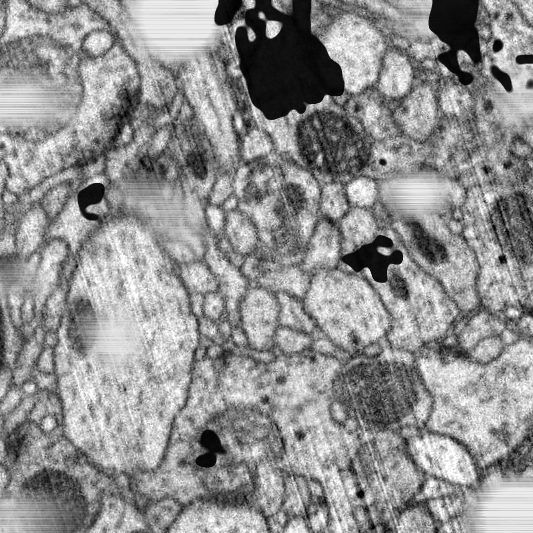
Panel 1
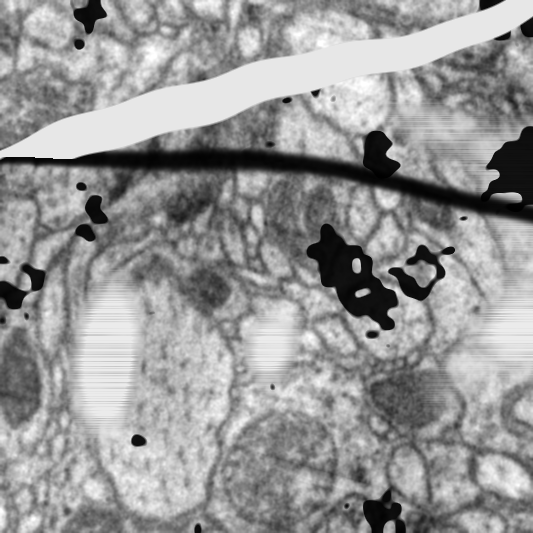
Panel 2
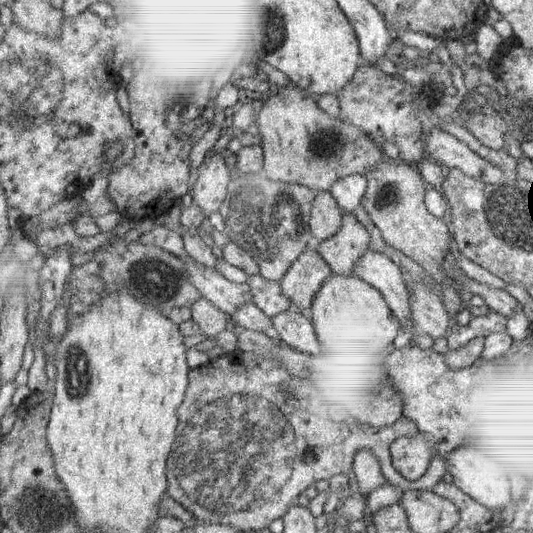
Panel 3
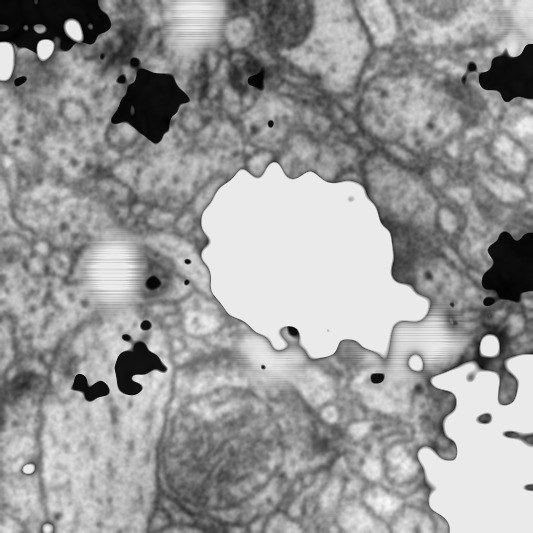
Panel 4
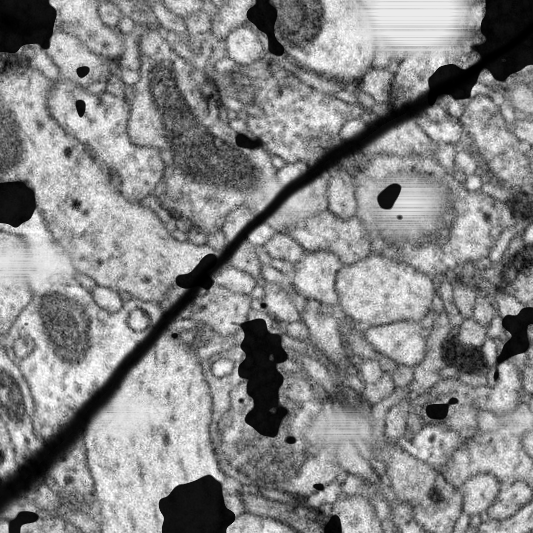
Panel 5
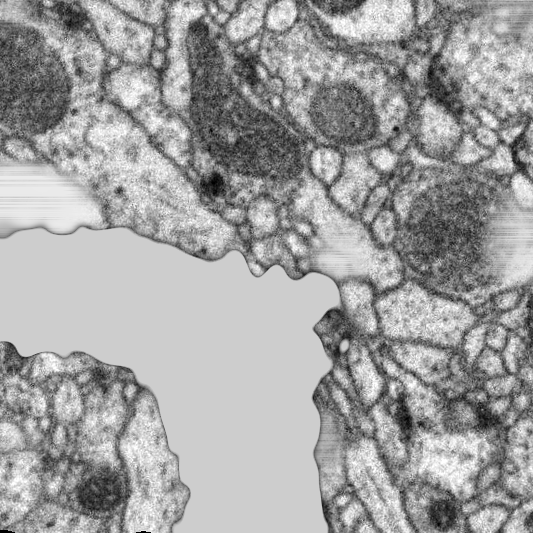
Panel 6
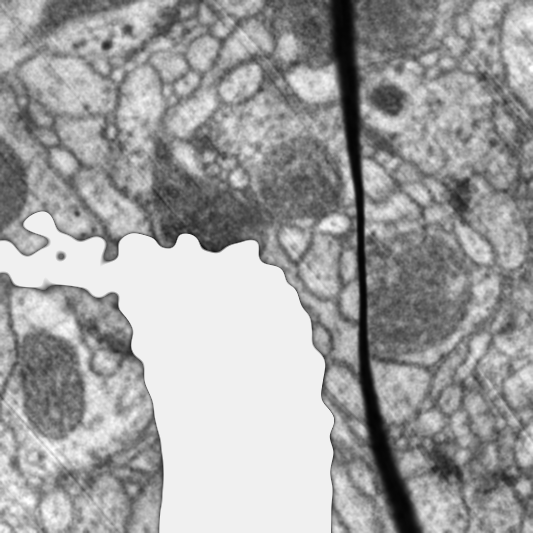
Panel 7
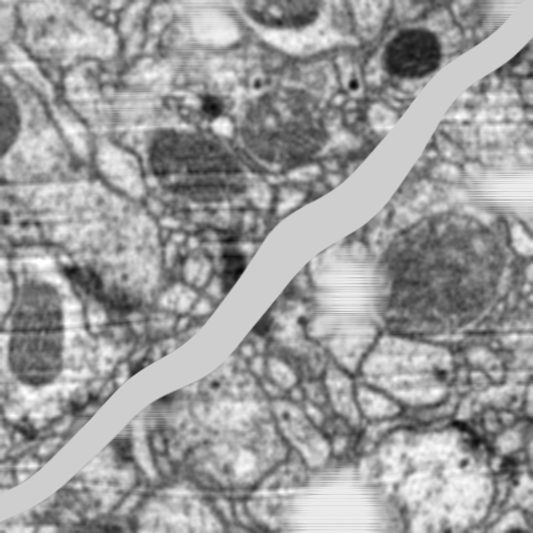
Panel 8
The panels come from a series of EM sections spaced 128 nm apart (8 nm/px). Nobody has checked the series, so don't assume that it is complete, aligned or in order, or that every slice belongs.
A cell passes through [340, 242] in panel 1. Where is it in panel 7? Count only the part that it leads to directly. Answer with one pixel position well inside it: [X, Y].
[346, 389]

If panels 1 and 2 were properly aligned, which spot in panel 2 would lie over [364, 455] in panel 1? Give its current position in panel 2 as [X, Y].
[409, 466]

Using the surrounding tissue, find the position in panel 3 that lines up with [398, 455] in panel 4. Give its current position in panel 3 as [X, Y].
[410, 449]

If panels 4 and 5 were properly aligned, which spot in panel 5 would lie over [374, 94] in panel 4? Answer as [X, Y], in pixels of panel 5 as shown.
[394, 84]

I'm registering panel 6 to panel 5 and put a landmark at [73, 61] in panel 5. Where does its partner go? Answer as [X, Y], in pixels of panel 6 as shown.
[118, 22]

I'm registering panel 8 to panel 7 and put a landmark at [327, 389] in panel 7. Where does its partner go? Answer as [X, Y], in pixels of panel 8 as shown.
[320, 367]

